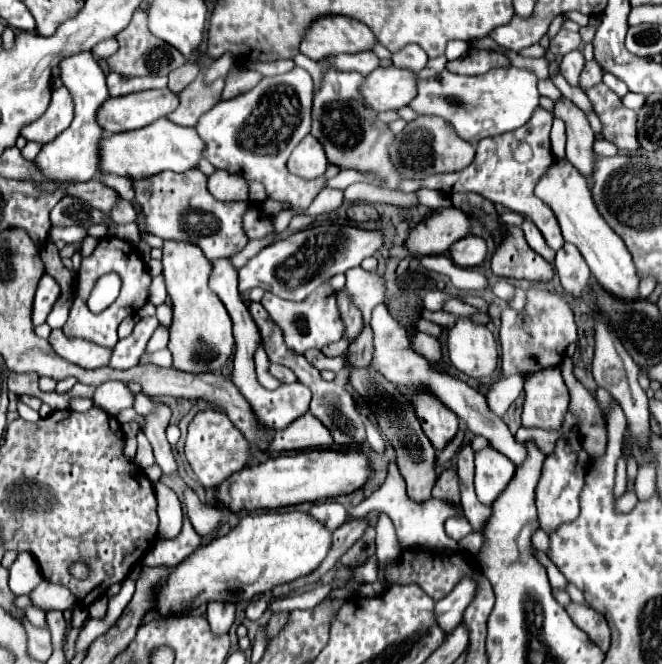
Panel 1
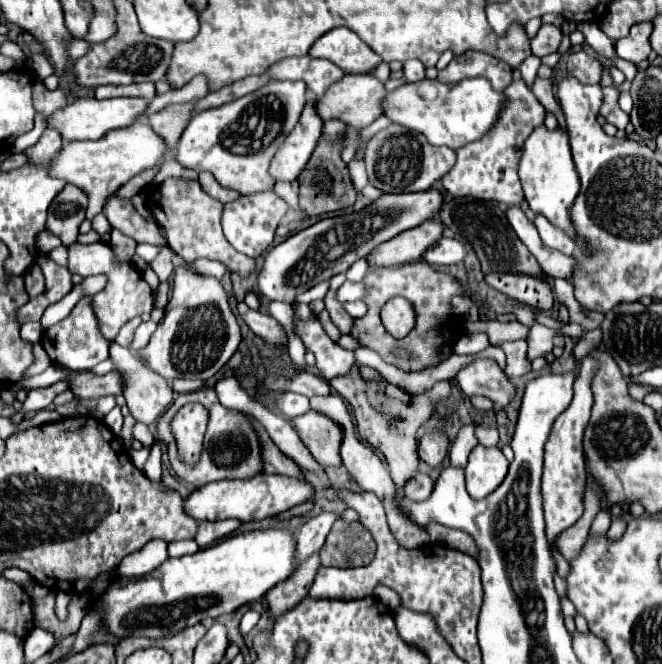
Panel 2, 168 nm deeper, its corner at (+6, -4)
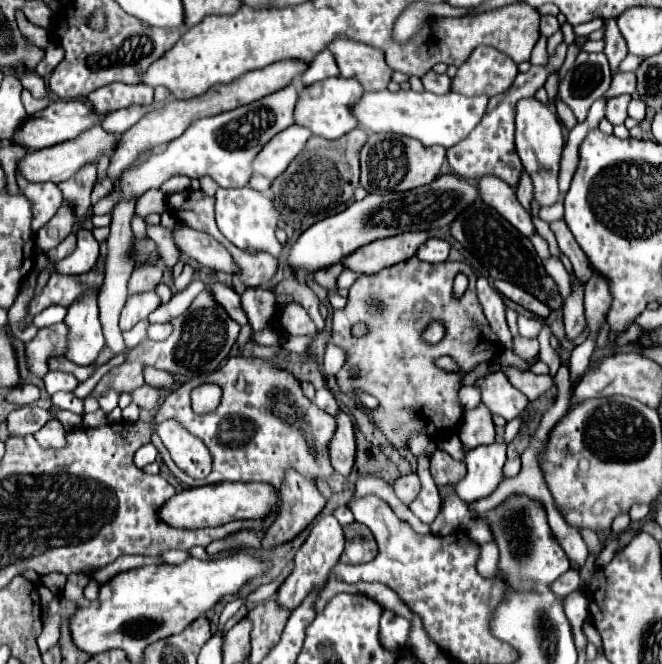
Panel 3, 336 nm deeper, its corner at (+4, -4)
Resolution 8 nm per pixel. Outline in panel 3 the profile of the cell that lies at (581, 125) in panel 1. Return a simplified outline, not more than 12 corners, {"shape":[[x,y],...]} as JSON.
{"shape":[[540,37],[534,45],[530,63],[546,65],[548,51],[546,51],[546,37]]}

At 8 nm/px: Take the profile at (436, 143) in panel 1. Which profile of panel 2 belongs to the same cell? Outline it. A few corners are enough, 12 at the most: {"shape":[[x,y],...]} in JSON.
{"shape":[[390,125],[370,139],[368,181],[384,193],[428,191],[456,153]]}

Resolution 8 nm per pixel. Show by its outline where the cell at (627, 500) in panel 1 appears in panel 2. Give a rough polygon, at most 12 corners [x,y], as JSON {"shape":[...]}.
{"shape":[[612,517],[612,525],[606,535],[618,539],[626,529],[622,517]]}

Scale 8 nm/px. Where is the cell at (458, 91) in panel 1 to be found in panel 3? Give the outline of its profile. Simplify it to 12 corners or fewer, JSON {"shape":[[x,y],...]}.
{"shape":[[366,91],[358,127],[452,147],[482,119],[486,95]]}

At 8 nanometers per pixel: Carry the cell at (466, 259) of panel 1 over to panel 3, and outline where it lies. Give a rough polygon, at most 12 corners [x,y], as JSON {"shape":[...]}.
{"shape":[[430,237],[416,257],[426,263],[448,259],[450,243]]}

